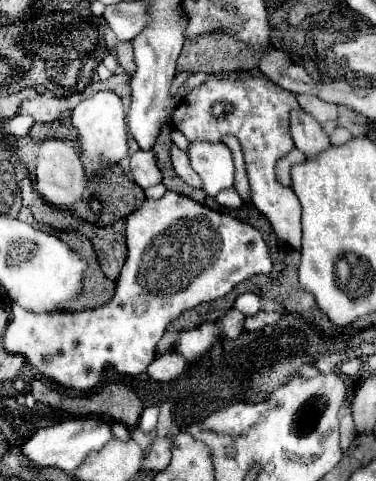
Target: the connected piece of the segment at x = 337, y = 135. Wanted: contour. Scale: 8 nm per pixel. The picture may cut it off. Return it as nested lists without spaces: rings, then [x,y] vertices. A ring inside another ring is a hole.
[[[340,125],[330,133],[330,143],[332,143],[332,145],[342,145],[342,143],[346,143],[348,139],[352,139],[352,133],[350,133],[348,129],[340,127]]]

